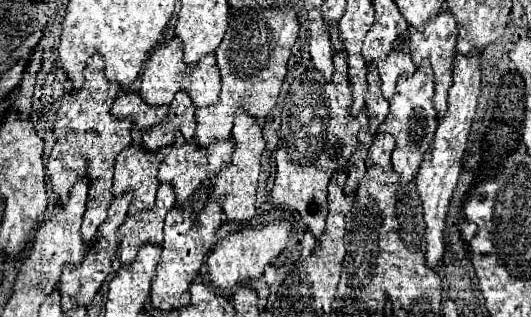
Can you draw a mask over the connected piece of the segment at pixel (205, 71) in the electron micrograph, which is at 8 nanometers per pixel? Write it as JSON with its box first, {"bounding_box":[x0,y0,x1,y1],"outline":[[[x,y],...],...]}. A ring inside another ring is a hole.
{"bounding_box":[140,38,220,108],"outline":[[[174,38],[170,42],[160,44],[152,52],[152,56],[150,56],[150,60],[148,60],[148,64],[146,64],[144,72],[142,72],[140,96],[152,108],[156,108],[156,106],[170,106],[172,98],[180,90],[190,94],[190,98],[192,98],[196,108],[212,106],[212,104],[218,102],[218,94],[220,94],[220,72],[218,72],[214,56],[202,58],[202,62],[198,62],[196,66],[186,66],[182,62],[182,46],[180,46],[178,38]]]}

